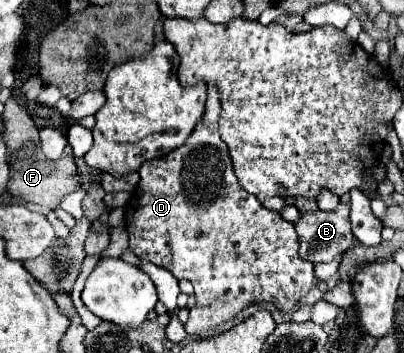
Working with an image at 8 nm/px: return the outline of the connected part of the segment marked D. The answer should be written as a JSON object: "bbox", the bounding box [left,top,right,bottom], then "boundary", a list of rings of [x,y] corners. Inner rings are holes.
{"bbox":[125,85,315,337],"boundary":[[[209,85],[207,109],[193,135],[189,135],[183,147],[165,155],[165,159],[151,159],[141,165],[141,181],[125,207],[125,225],[131,251],[139,259],[165,267],[177,279],[189,279],[193,283],[197,303],[191,309],[185,329],[189,335],[197,337],[203,337],[217,325],[231,321],[253,303],[273,303],[281,313],[291,313],[299,299],[305,297],[315,285],[313,263],[299,257],[299,243],[293,223],[285,221],[275,211],[263,209],[263,205],[239,185],[227,145],[221,141],[217,131],[219,113],[219,93],[213,85]]]}

